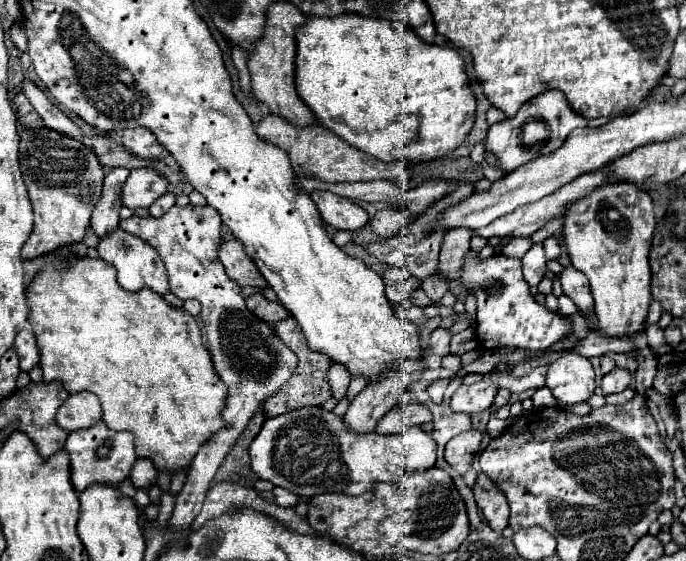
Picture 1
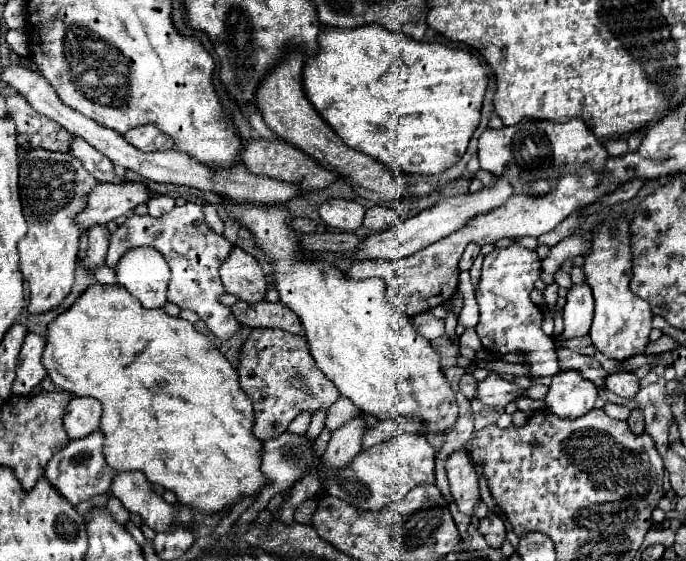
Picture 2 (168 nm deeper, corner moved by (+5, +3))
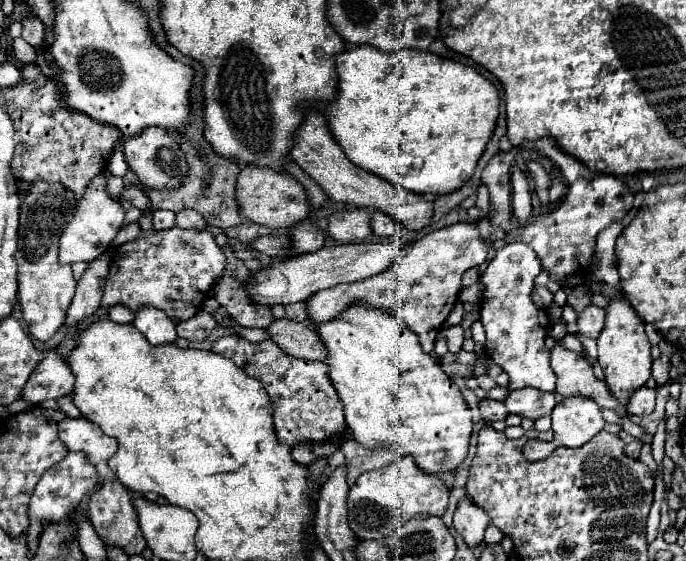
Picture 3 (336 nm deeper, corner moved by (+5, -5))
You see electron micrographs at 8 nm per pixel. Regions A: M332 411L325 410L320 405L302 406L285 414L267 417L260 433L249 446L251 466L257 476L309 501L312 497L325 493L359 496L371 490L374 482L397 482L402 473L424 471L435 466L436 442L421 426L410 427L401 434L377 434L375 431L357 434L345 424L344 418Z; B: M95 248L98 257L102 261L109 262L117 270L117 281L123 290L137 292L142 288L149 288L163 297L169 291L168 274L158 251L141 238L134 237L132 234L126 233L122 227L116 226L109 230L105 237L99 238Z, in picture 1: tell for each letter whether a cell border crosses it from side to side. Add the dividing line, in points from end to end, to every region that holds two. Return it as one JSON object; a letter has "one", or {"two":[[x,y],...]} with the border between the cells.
{"A":"one","B":"one"}

